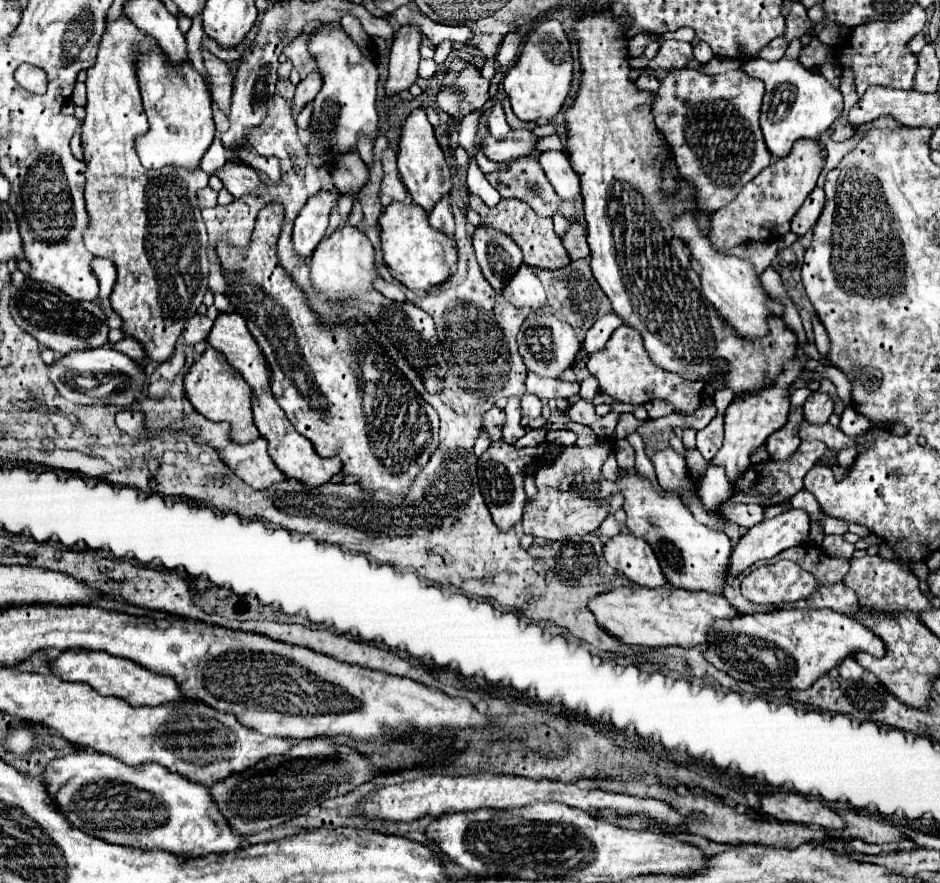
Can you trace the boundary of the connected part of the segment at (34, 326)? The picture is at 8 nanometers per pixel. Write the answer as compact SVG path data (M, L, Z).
M27 279L17 295L11 299L11 315L23 331L31 333L43 347L49 347L59 355L97 349L107 343L109 325L101 303L69 299L69 295L57 291L57 287L49 287L47 283Z

